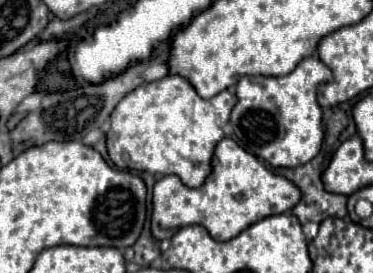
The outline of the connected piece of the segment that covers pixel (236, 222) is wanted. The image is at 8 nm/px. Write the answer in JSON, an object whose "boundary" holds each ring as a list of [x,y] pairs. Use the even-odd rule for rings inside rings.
{"boundary":[[[225,137],[215,149],[213,173],[207,177],[203,187],[191,189],[183,185],[177,175],[165,175],[155,183],[151,233],[155,239],[163,241],[171,239],[187,225],[203,225],[215,241],[229,241],[255,221],[275,213],[285,213],[299,201],[301,189],[295,183],[271,173],[255,155]]]}

